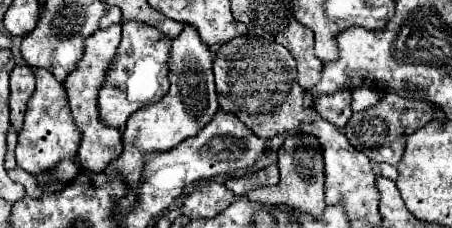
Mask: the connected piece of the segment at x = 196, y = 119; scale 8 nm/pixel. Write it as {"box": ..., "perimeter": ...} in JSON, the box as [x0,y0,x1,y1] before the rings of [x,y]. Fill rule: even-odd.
{"box":[107,23,219,209],"perimeter":[[[185,23],[181,35],[171,41],[169,53],[169,93],[151,105],[145,105],[133,113],[123,131],[123,153],[107,165],[107,173],[123,173],[127,183],[127,197],[121,199],[121,209],[129,209],[137,201],[137,181],[141,177],[145,155],[169,151],[179,145],[183,139],[195,135],[203,125],[207,125],[213,115],[219,111],[215,83],[213,83],[213,59],[211,49],[199,39],[199,33],[193,25]]]}

